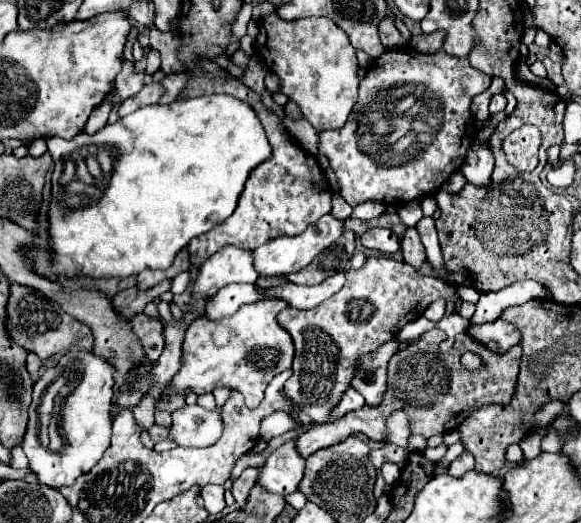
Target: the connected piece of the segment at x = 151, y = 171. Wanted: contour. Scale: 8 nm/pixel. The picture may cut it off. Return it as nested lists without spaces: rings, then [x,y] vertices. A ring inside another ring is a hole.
[[[209,94],[209,96],[199,96],[199,98],[191,98],[185,102],[173,102],[171,106],[143,106],[137,112],[119,118],[115,124],[107,124],[105,128],[101,128],[95,134],[87,134],[81,132],[71,140],[65,138],[47,138],[47,146],[49,152],[53,156],[55,162],[55,170],[53,170],[53,188],[51,188],[51,204],[47,210],[47,218],[49,218],[49,252],[51,252],[51,272],[54,276],[63,276],[63,278],[91,278],[91,280],[99,280],[99,278],[127,278],[127,276],[137,276],[139,272],[143,272],[145,268],[151,270],[165,270],[169,268],[169,264],[173,262],[175,254],[189,244],[191,238],[209,232],[213,226],[221,224],[229,214],[233,214],[235,206],[237,206],[237,198],[243,190],[243,184],[249,176],[249,172],[265,162],[271,156],[271,146],[267,142],[267,136],[261,128],[261,122],[257,120],[257,114],[241,100],[233,98],[233,96],[219,96],[219,94]],[[71,164],[75,166],[75,174],[71,184],[67,184],[63,180],[63,172],[65,166]]]

